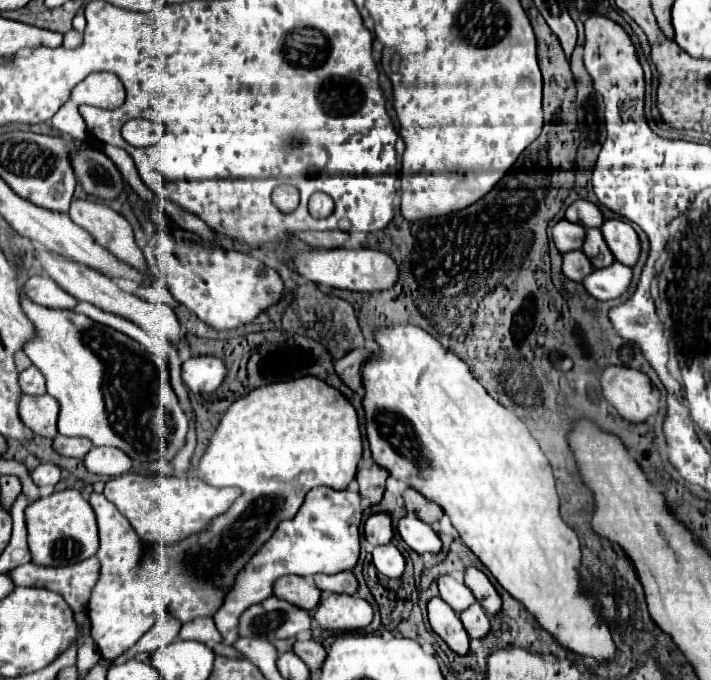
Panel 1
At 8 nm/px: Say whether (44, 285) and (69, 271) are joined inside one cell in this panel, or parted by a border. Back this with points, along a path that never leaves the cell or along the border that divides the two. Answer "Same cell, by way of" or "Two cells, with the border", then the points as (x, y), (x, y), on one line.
Two cells, with the border (40, 271), (50, 276), (62, 290), (65, 290), (78, 302)

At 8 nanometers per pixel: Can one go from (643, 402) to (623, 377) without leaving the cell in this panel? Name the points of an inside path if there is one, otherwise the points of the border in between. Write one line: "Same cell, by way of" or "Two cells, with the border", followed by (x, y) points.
Same cell, by way of (634, 389)

